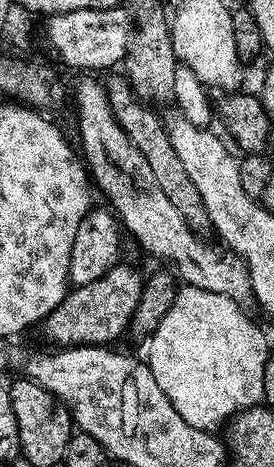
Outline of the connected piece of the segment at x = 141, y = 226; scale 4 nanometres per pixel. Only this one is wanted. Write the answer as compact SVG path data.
M83 78L76 84L75 114L79 117L78 149L81 151L82 161L89 167L94 185L103 189L108 202L106 205L113 211L122 229L126 233L128 230L139 241L141 249L148 250L155 258L164 258L172 266L168 267L186 285L229 296L229 300L236 302L245 312L255 310L257 301L253 284L249 280L249 268L243 257L230 252L224 253L222 249L214 250L203 239L206 237L192 230L181 212L173 208L173 203L165 196L165 192L161 192L161 187L153 176L153 168L149 168L149 160L141 156L137 144L133 144L133 140L125 136L121 124L117 124L102 81Z

